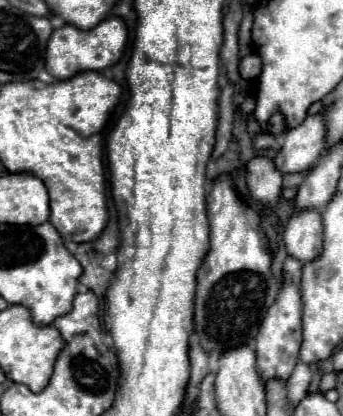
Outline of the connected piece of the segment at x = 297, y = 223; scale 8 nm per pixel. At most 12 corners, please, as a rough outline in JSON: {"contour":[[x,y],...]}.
{"contour":[[294,212],[284,228],[290,256],[302,262],[322,252],[322,218]]}

